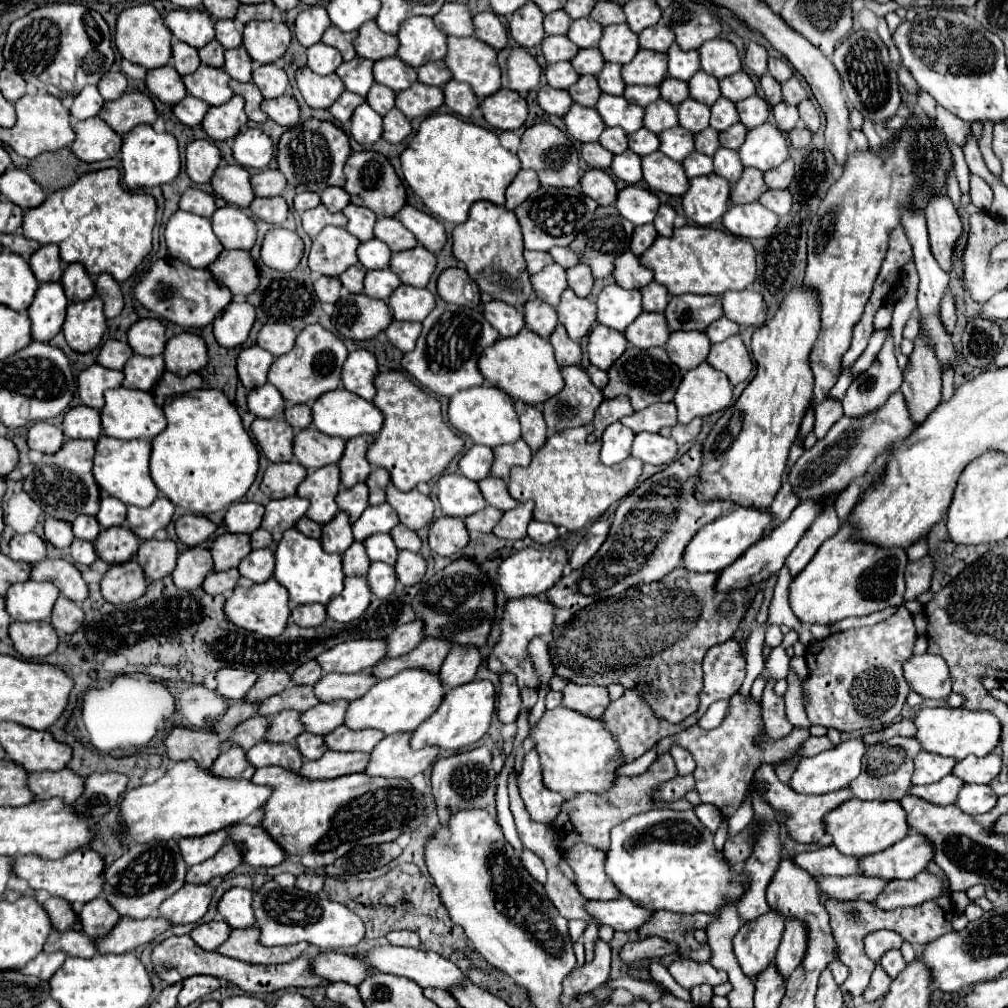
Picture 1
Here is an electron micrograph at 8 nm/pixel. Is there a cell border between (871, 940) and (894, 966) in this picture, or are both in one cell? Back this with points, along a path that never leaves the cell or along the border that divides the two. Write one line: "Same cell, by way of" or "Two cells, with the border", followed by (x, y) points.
Two cells, with the border (878, 963), (879, 959), (883, 957), (885, 953), (888, 953), (891, 949), (900, 949)

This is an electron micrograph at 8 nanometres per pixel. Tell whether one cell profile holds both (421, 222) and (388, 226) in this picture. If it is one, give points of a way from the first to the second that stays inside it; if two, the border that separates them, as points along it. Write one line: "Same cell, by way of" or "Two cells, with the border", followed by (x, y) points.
Two cells, with the border (396, 216), (396, 218), (417, 238), (418, 244)

